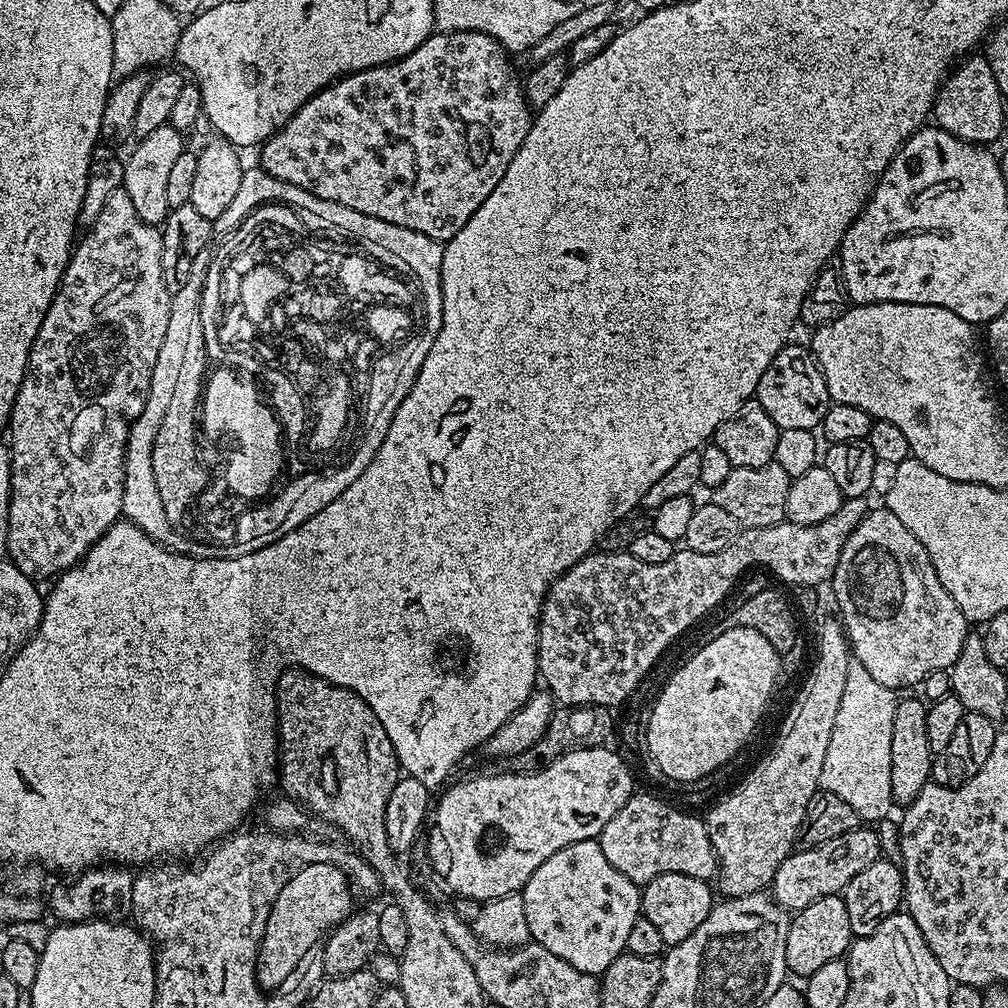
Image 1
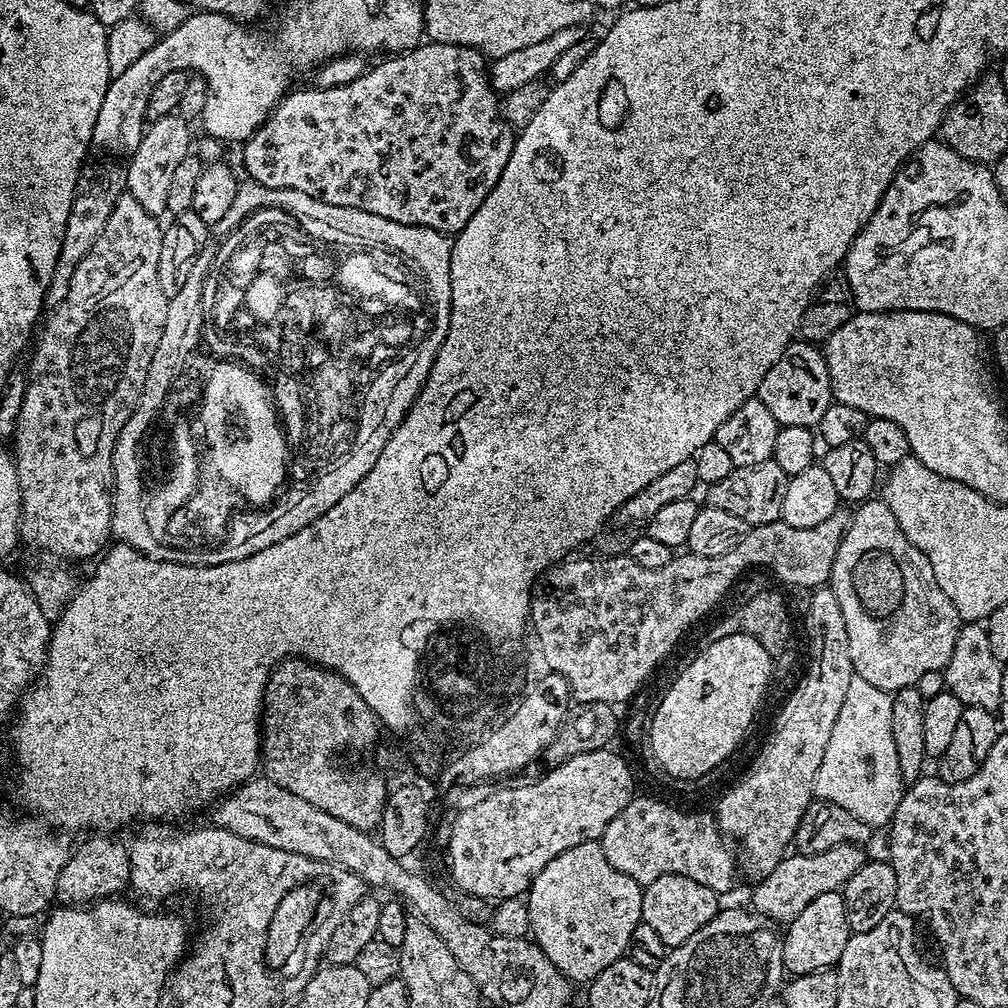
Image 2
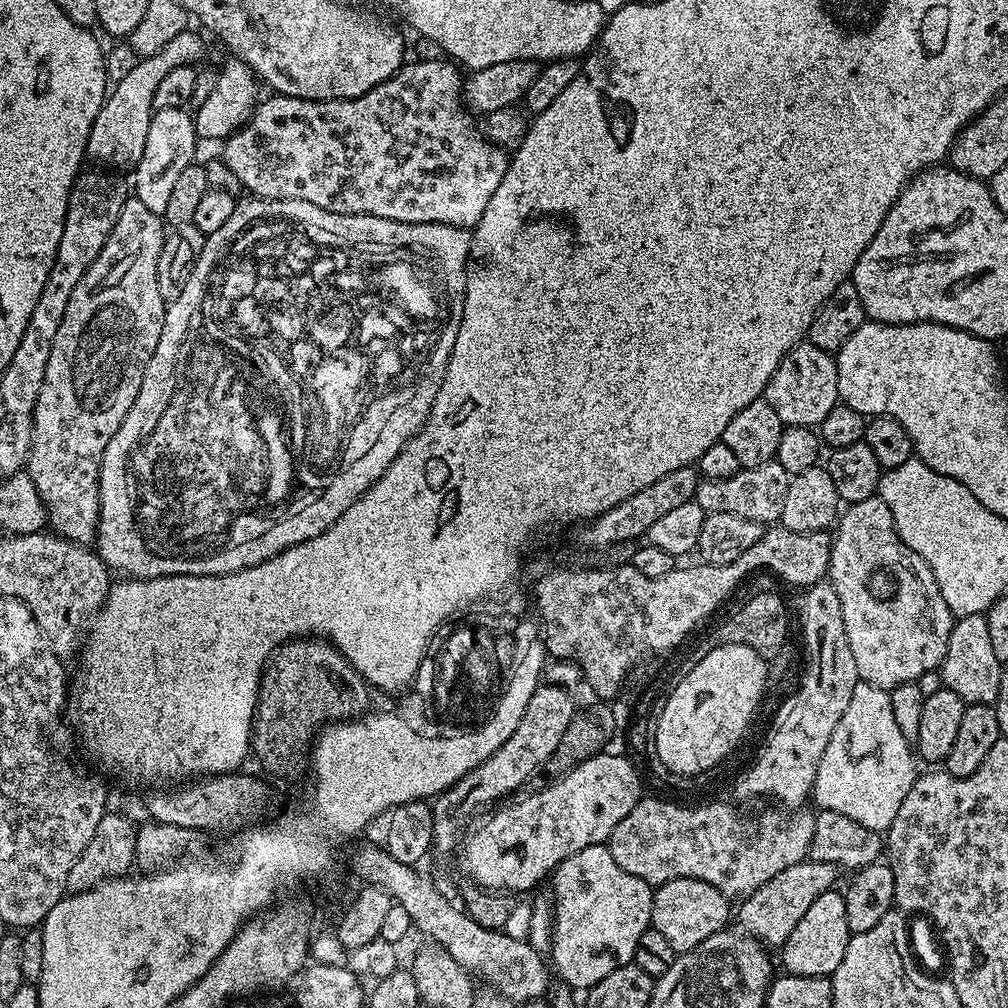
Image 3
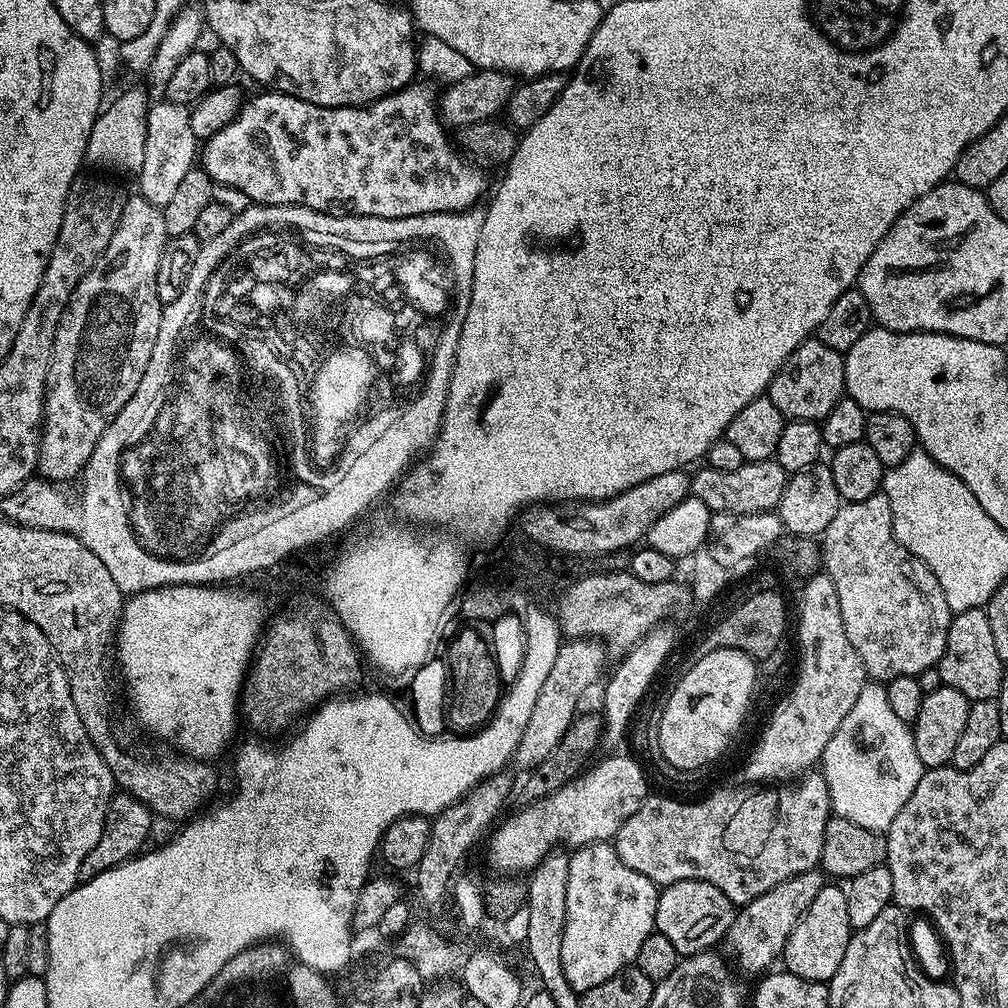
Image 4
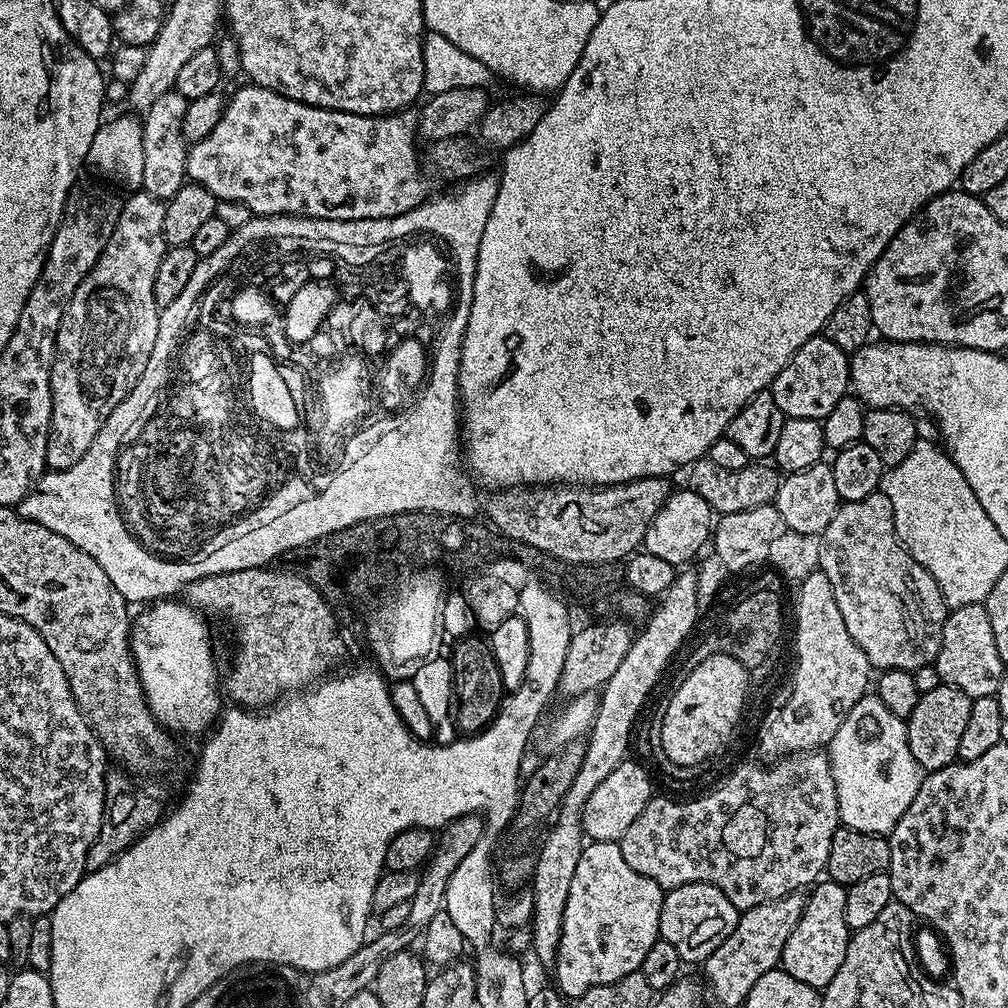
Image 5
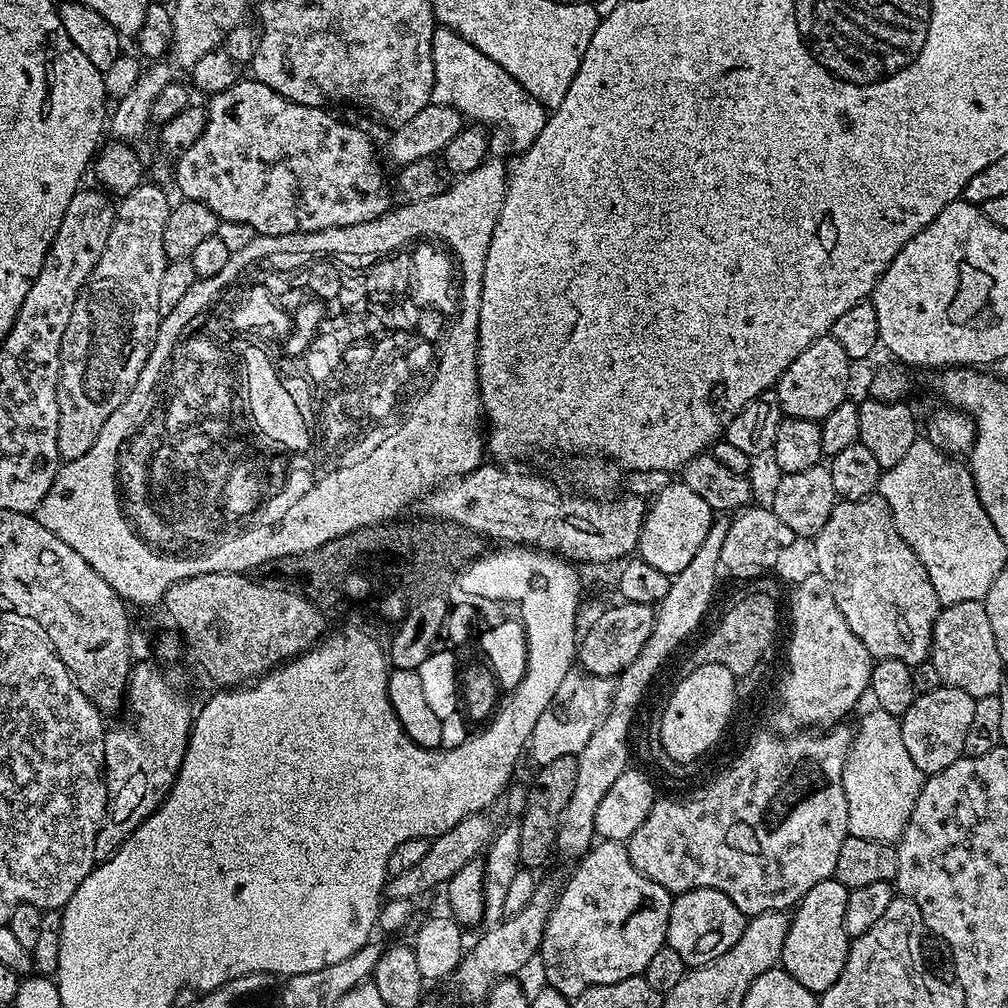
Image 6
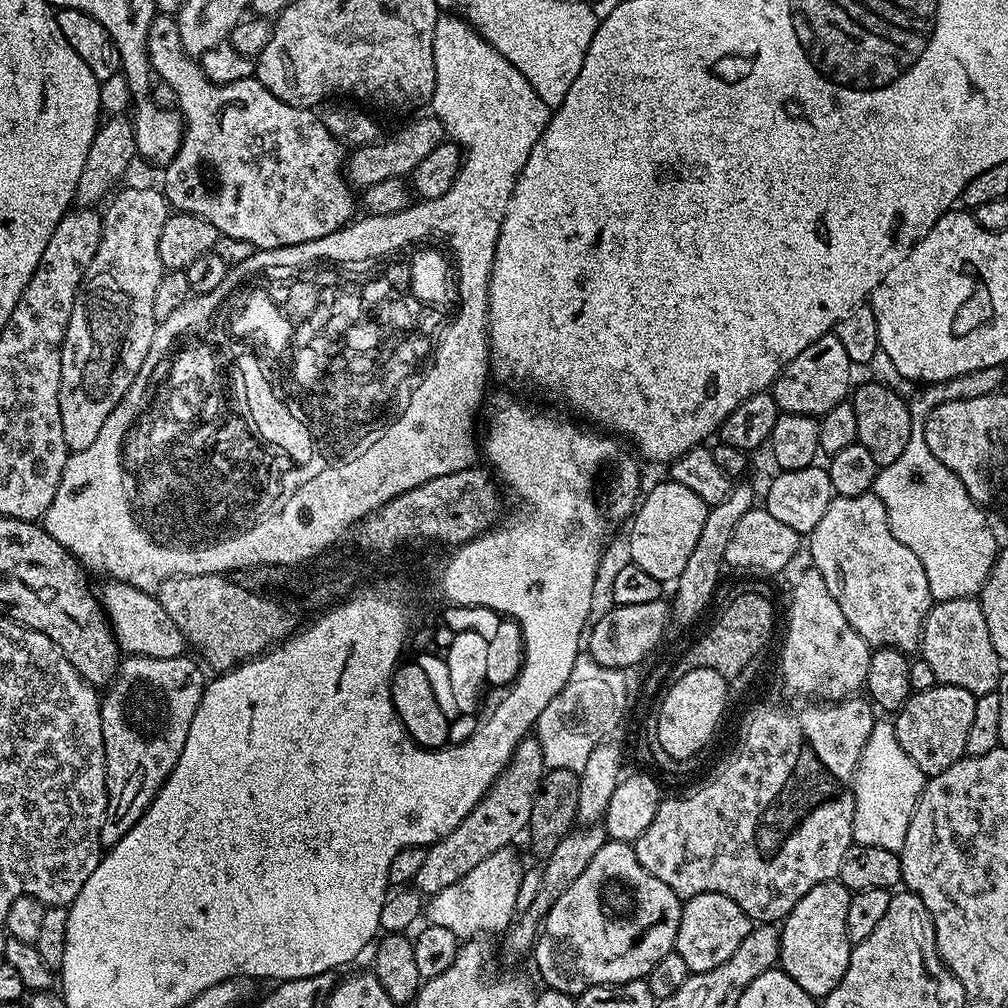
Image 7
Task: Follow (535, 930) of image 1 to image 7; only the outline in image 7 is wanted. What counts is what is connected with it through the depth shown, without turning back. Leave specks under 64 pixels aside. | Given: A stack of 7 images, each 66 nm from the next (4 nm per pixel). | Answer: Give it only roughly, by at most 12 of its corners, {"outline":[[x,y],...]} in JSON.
{"outline":[[609,839],[539,929],[543,983],[645,979],[681,907]]}

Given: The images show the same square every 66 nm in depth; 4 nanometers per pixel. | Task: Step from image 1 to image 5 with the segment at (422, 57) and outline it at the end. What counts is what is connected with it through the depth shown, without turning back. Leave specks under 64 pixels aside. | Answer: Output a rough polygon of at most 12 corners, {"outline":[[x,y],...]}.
{"outline":[[255,86],[187,179],[258,216],[381,220],[429,199],[417,113]]}

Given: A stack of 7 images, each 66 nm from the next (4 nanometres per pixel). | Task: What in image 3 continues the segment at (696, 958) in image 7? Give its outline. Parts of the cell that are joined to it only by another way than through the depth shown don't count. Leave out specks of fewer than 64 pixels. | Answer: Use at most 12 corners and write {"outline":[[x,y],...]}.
{"outline":[[698,878],[653,891],[651,927],[676,953],[725,931],[729,897]]}

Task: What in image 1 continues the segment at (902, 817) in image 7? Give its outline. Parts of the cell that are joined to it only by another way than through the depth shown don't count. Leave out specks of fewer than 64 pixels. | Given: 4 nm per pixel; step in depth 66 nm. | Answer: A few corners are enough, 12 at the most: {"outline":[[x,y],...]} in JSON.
{"outline":[[849,663],[820,788],[864,822],[894,808],[897,693]]}

